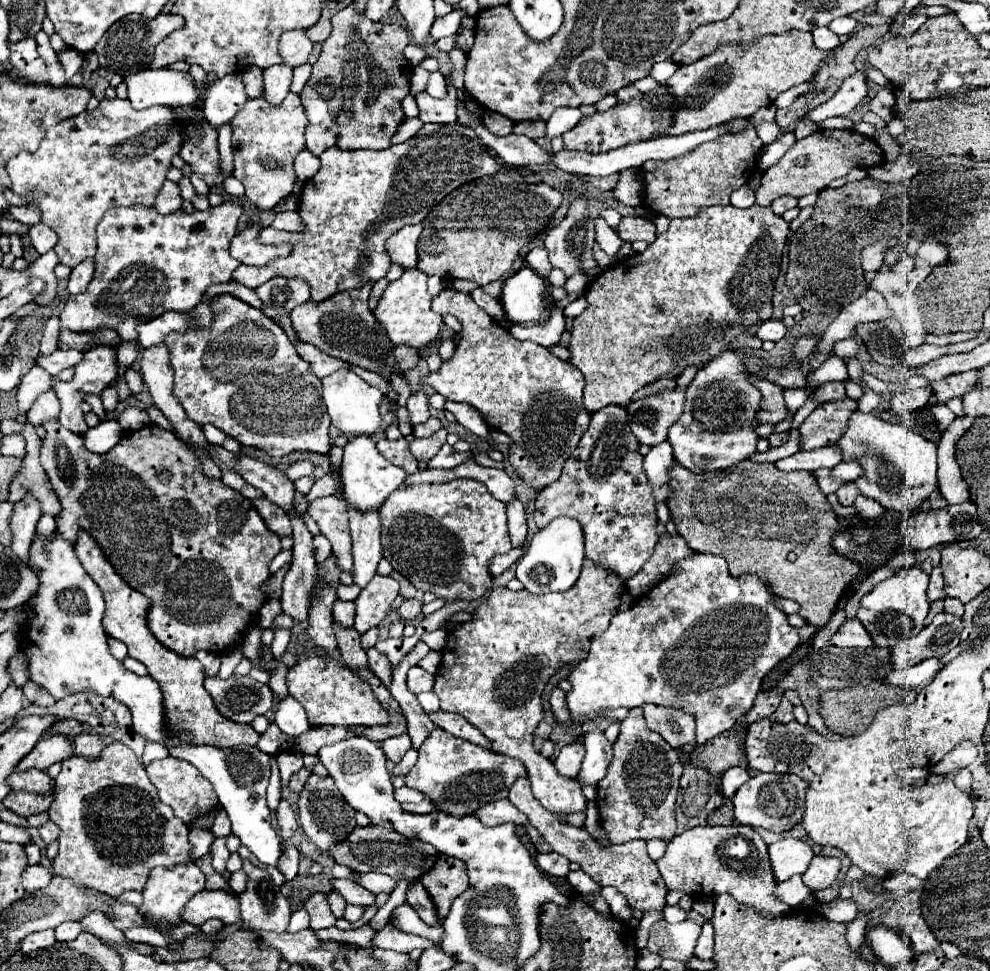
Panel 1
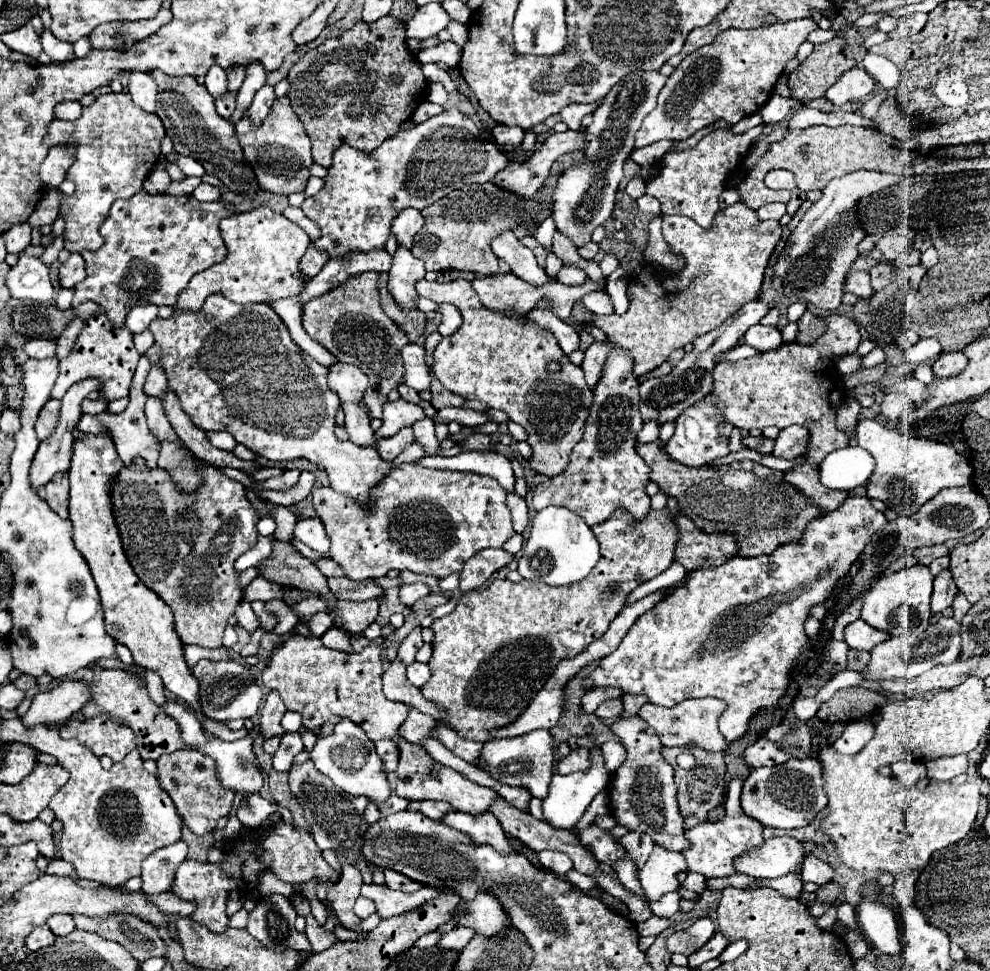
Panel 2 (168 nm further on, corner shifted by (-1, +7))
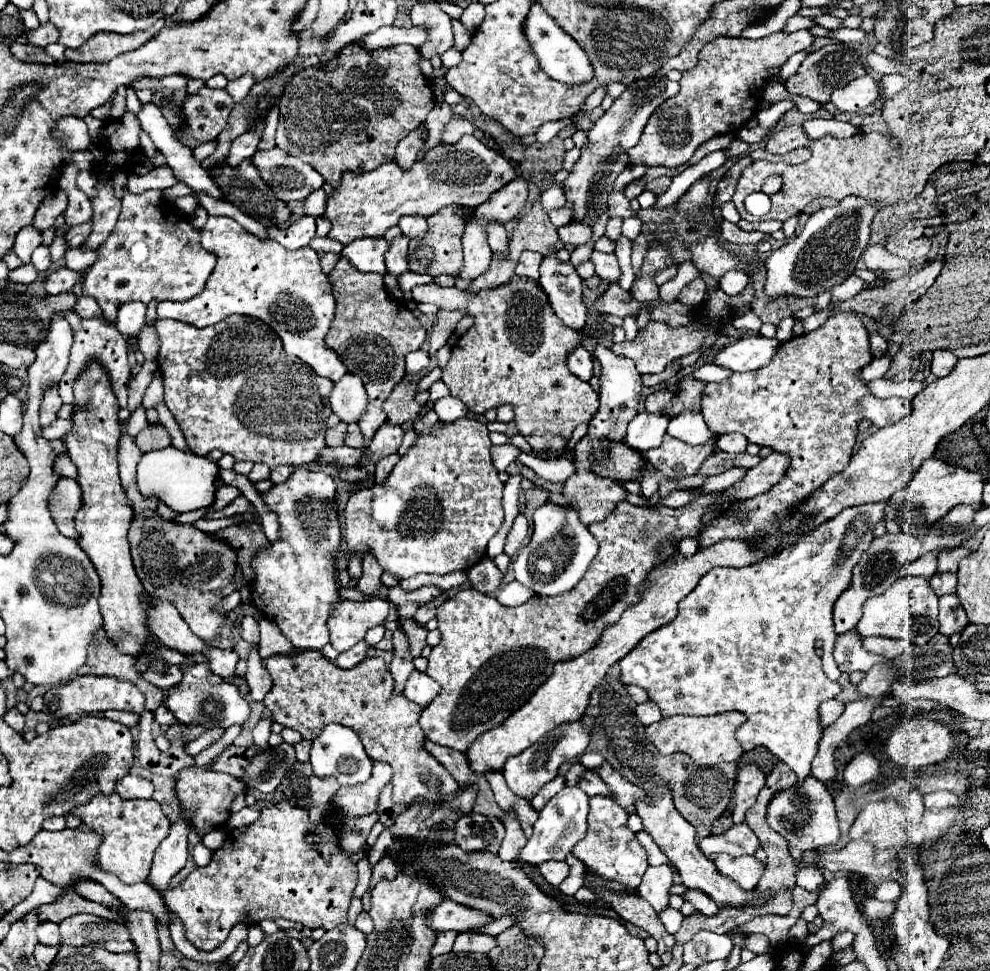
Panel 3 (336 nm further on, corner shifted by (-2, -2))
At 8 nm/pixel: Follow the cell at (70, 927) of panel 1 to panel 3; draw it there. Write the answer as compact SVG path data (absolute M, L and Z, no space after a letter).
M41 923L37 927L37 939L43 945L59 945L59 925L55 925L55 923Z

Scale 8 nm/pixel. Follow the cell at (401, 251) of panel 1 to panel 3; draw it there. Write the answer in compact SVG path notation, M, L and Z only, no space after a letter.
M409 215L409 217L401 217L399 219L399 227L401 231L413 239L413 237L425 237L427 233L427 219L419 217L419 215Z

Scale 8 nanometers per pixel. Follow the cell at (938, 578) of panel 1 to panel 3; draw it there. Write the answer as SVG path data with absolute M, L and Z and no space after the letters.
M947 595L939 599L939 623L941 623L941 633L949 637L961 633L967 627L969 621L957 595Z

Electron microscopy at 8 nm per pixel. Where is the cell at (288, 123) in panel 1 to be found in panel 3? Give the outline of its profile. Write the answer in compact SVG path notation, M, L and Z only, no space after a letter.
M279 147L257 151L251 161L261 169L263 181L285 203L303 201L315 189L321 189L325 185L325 179L311 165L287 155Z

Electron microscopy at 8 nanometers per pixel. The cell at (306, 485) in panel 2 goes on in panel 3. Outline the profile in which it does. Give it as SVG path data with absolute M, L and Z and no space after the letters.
M243 496L237 497L229 505L220 510L212 510L205 515L205 519L221 519L231 517L235 514L242 514L245 512L252 512L253 506Z

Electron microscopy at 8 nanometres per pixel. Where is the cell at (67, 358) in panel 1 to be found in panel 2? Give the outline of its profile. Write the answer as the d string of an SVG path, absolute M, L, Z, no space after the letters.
M36 338L36 340L30 340L24 344L24 352L30 356L30 358L36 358L36 360L44 360L44 358L54 358L56 356L56 342L54 340L42 340L42 338Z

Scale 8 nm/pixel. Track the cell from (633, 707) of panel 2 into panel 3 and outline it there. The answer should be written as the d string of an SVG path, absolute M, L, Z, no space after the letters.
M645 701L645 703L637 705L637 717L643 725L651 725L651 723L659 721L663 715L661 715L659 707L653 701Z

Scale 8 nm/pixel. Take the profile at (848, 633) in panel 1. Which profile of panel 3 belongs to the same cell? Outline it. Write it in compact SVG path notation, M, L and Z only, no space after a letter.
M865 637L863 645L877 655L883 655L887 659L895 659L903 653L911 653L913 645L909 641L899 641L899 639L889 639L889 637Z

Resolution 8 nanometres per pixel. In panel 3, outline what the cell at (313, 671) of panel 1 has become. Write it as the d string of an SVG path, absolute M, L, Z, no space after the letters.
M295 651L289 655L273 655L265 659L265 669L269 671L273 679L273 689L265 695L263 705L271 711L273 721L281 723L283 727L295 729L303 735L303 739L313 739L323 729L323 725L339 723L345 727L351 727L371 761L385 761L393 769L393 799L397 803L409 805L417 797L425 797L429 803L439 801L443 795L455 793L459 789L457 781L451 777L451 773L425 749L425 733L419 725L419 717L423 707L409 701L403 695L395 695L395 679L389 673L387 665L377 657L367 657L367 661L361 661L355 665L355 669L339 669L333 665L327 657L321 655L321 651Z

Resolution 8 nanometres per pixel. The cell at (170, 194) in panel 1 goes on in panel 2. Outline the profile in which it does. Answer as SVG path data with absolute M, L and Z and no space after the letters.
M154 166L154 170L150 172L150 176L146 178L146 184L144 184L144 190L150 192L150 194L164 194L170 186L170 176L166 172L166 168L162 166Z

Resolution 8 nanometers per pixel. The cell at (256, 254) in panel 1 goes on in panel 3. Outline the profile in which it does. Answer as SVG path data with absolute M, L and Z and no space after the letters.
M209 217L201 229L201 245L217 257L217 265L197 297L187 301L161 301L159 319L175 319L197 329L215 325L237 313L261 319L283 341L283 351L305 361L317 375L339 381L347 373L339 355L325 345L325 335L335 315L335 297L329 277L321 271L311 247L289 251L277 241L261 241L231 217Z

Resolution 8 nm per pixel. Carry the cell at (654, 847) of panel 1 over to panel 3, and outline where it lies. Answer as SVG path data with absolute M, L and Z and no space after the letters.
M669 865L649 867L639 885L639 895L657 911L669 907L669 887L673 885L673 869Z

